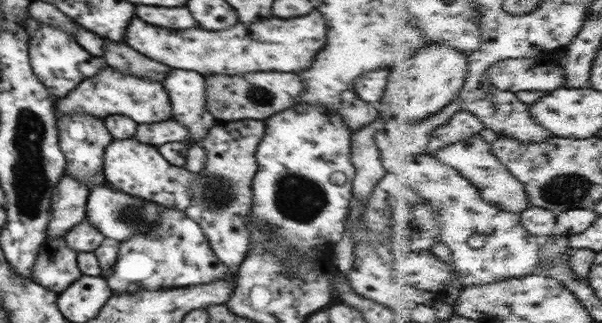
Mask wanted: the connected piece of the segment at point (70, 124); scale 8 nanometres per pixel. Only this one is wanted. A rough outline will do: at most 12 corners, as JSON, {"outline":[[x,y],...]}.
{"outline":[[58,116],[64,175],[106,184],[103,151],[113,141],[97,117]]}

